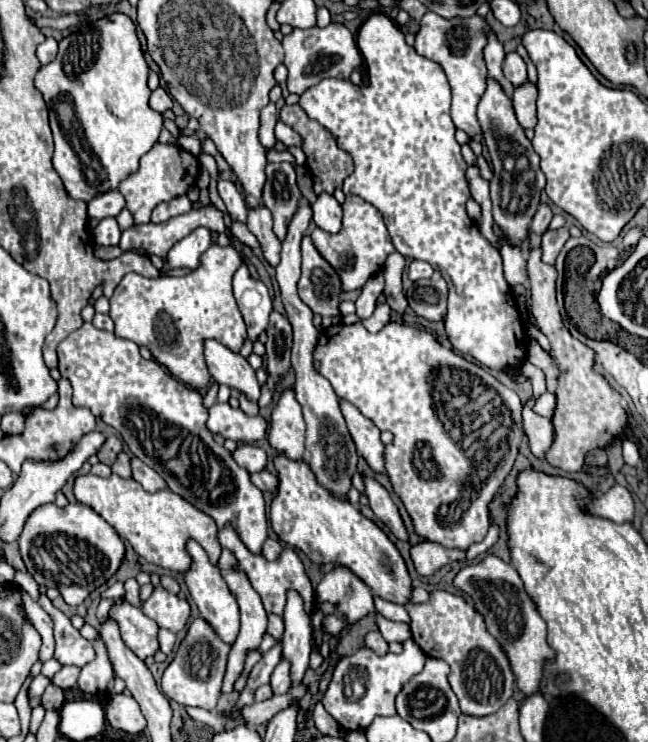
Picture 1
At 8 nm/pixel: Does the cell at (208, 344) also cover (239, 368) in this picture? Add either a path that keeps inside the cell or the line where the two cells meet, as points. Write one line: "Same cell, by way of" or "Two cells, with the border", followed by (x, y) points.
Same cell, by way of (224, 357)

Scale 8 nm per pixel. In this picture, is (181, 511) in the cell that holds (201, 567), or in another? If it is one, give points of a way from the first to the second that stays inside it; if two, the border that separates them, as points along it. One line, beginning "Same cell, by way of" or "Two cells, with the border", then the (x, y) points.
Two cells, with the border (184, 574), (185, 571), (189, 570), (192, 563), (192, 559), (185, 549), (187, 539), (190, 538), (195, 539), (203, 547), (211, 563), (217, 564)

